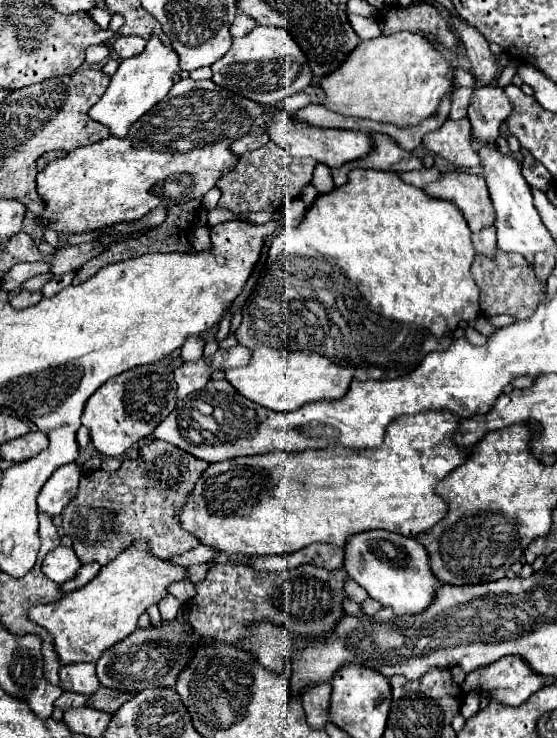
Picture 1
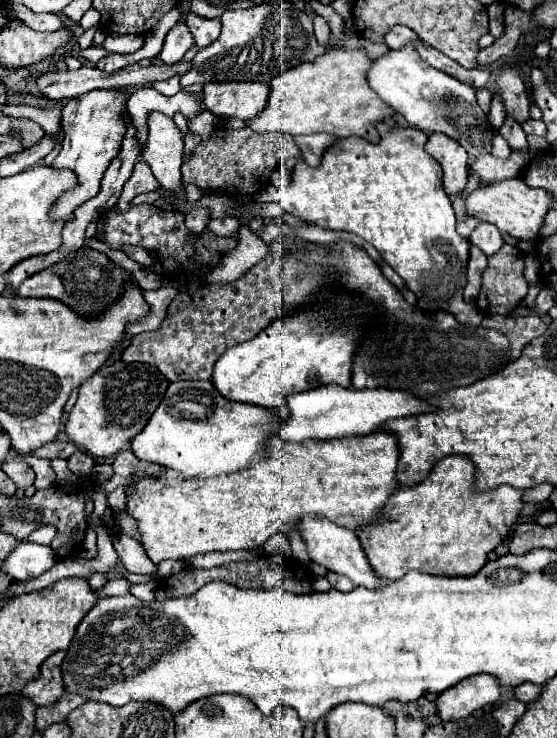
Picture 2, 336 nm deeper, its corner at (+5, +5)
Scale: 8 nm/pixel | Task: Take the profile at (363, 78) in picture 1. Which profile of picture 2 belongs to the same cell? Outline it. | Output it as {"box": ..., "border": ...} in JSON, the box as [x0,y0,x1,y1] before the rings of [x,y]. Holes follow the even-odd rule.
{"box":[247,48,395,142],"border":[[[331,48],[315,62],[301,64],[279,74],[271,82],[271,96],[267,108],[247,126],[255,132],[283,132],[283,134],[315,134],[327,132],[339,138],[361,136],[369,142],[375,140],[375,124],[391,118],[395,110],[373,92],[367,84],[367,68],[373,60],[367,56],[365,48]]]}

